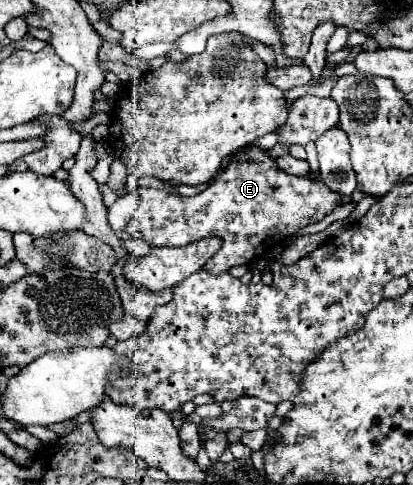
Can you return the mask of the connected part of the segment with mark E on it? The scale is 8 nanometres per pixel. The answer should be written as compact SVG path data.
M246 147L236 153L224 173L202 193L194 197L180 197L160 193L156 189L140 189L140 205L136 215L126 225L126 231L136 231L152 247L182 247L204 237L220 237L220 251L204 265L212 275L228 273L234 265L250 265L252 259L262 257L272 247L294 235L298 229L318 223L340 203L322 181L310 181L276 171L272 157L256 147Z

